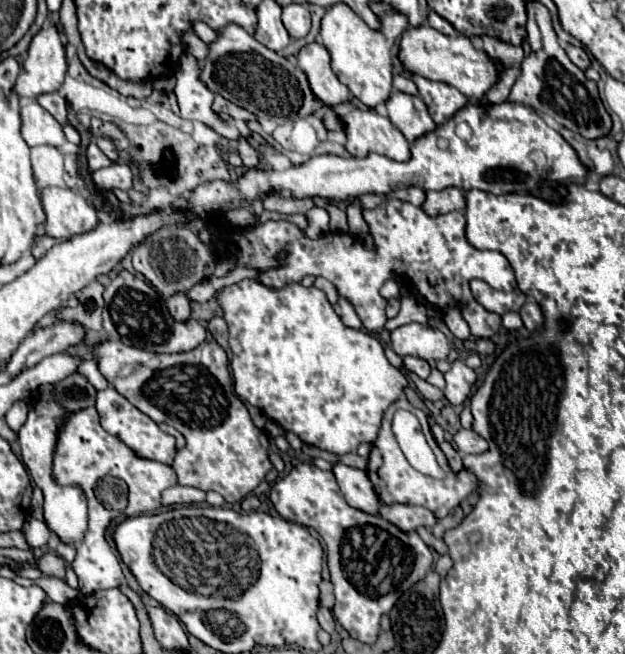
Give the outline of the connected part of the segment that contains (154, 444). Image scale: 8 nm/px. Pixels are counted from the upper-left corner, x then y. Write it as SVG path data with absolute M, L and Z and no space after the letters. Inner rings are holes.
M108 387L104 391L98 391L98 397L96 397L96 409L98 409L98 415L100 415L100 423L102 427L118 437L126 447L134 449L134 453L138 453L138 457L144 457L144 459L152 459L152 461L158 461L158 463L164 463L164 465L172 465L174 461L174 455L176 455L176 443L174 443L174 437L166 435L164 431L160 431L160 427L148 417L144 415L142 411L138 411L126 397L122 397L114 387Z

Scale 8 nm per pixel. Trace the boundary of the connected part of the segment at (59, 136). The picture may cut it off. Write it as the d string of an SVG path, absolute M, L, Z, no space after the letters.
M28 101L22 105L20 109L20 115L22 115L22 135L26 139L31 150L31 164L32 164L32 149L34 147L40 147L40 145L50 145L50 147L60 147L66 143L66 137L64 137L64 131L62 131L62 125L44 109L38 105L38 101Z

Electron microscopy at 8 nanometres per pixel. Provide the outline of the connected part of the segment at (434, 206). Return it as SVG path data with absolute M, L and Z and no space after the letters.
M444 189L444 191L426 191L426 201L422 209L428 215L440 215L440 213L450 213L450 211L464 211L466 201L464 201L464 191L460 189Z

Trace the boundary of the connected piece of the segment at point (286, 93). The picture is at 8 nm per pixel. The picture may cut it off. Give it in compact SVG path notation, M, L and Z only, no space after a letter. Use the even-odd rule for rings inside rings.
M230 23L216 31L218 39L208 43L208 55L200 61L202 81L206 87L222 95L226 101L244 107L246 111L254 113L260 119L274 119L274 121L296 121L298 117L306 117L324 109L312 95L306 75L296 69L292 63L288 65L286 57L276 55L274 51L266 49L258 43L250 33L246 33L240 25Z

